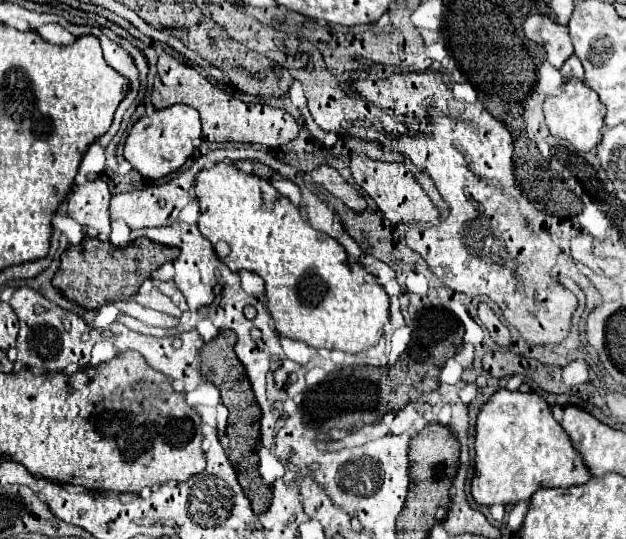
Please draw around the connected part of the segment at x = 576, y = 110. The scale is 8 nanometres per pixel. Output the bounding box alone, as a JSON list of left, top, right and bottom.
[543,78,605,152]

